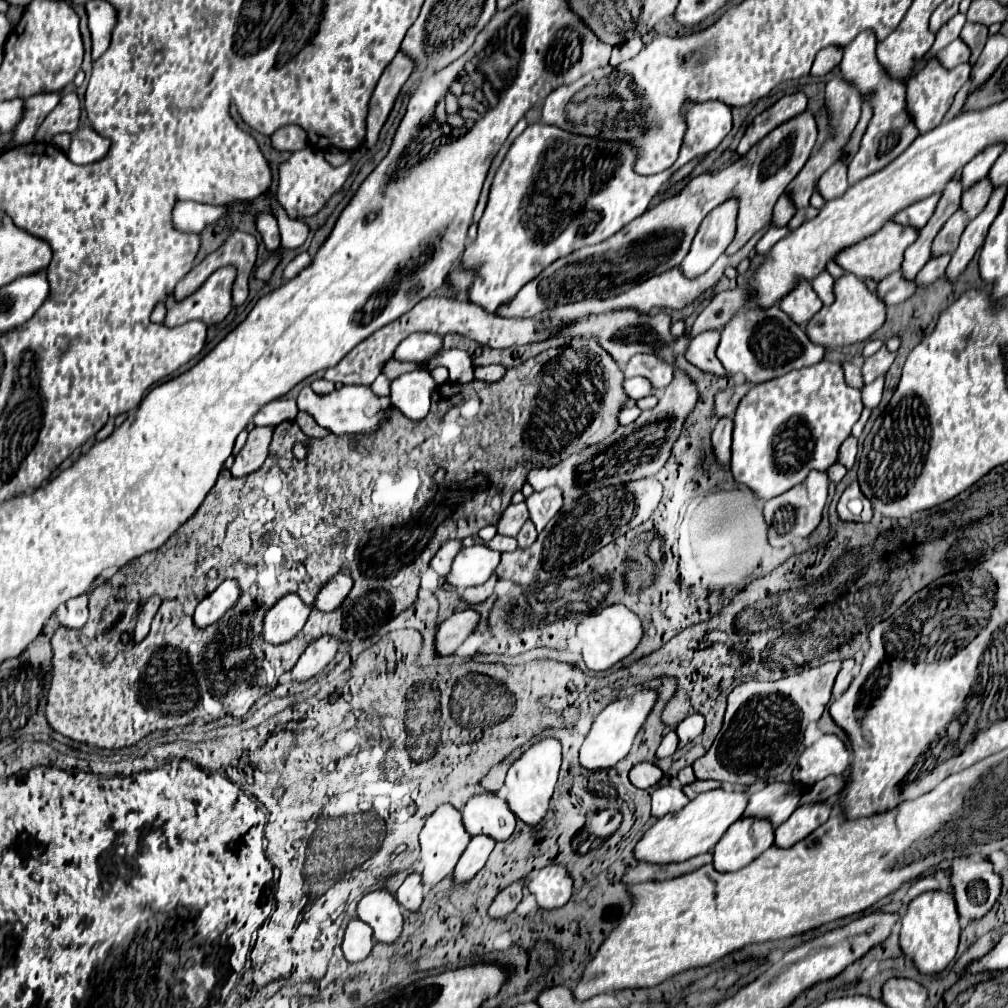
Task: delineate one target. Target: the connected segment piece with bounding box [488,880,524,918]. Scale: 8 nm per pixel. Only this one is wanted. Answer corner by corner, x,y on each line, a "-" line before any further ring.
516,880
516,882
508,884
504,890
500,890
498,896
494,898
488,914
492,918
508,916
518,906
518,902
522,900
522,888
524,888
524,880

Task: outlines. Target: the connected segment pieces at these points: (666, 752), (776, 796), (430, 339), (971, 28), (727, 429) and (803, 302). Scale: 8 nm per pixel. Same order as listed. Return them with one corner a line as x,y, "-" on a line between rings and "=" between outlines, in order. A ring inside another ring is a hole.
672,730
672,732
668,732
668,734
666,734
666,738
662,740
662,744
658,746
658,752
656,752
656,756
658,756
658,758
672,756
672,754
676,752
676,748
678,748
678,736
676,736
676,732
=
772,782
768,786
764,786
760,792
750,794
748,806
746,806
742,818
744,816
764,818
770,824
780,826
796,810
800,796
802,796
802,792
798,792
798,788
790,790
790,784
=
418,332
414,336
408,336
394,352
396,360
412,360
412,362
428,362
432,360
442,348
442,336
440,334
428,334
=
966,24
960,32
960,40
972,50
972,56
970,56
970,64
974,64
986,44
986,38
988,38
988,28
982,26
982,24
=
722,418
718,420
716,430
712,434
712,454
718,466
730,464
730,442
732,442
732,420
=
800,280
798,286
794,288
794,292
790,292
786,298
782,298
780,308
790,316
792,322
796,322
800,328
804,328
810,322
810,318
822,308
822,302
816,296
816,292
812,290
810,282

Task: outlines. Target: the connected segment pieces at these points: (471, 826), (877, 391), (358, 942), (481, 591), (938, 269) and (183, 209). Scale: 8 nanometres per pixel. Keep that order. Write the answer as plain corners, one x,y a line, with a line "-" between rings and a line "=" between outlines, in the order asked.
476,794
462,808
462,822
470,836
490,836
496,842
504,842
516,828
514,816
506,810
506,802
498,796
=
880,376
878,380
874,380
872,384
866,384
862,388
862,404
870,410
874,410
880,404
882,398
882,388
884,388
884,376
=
354,918
344,934
344,942
342,942
342,950
344,950
344,958
354,964
364,960
370,950
372,950
374,942
372,942
372,932
368,924
362,924
362,920
=
492,576
490,580
486,580
484,584
480,586
474,586
474,588
466,588
462,594
460,594
460,600
466,602
466,604
480,604
484,602
488,596
492,596
494,592
494,586
496,586
496,576
=
942,254
942,256
932,256
924,268
916,274
916,284
922,286
922,284
930,284
930,280
936,280
938,276
942,276
942,272
946,272
948,268
948,262
950,262
950,254
=
178,202
172,214
174,226
184,232
202,232
208,224
230,214
228,206
206,206
198,202

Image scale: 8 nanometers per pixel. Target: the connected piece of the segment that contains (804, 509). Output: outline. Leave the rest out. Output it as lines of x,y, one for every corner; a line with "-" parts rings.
810,472
808,478
800,486
794,486
788,492
784,492
782,496
768,500
764,504
764,520
768,524
768,544
774,548
782,548
796,538
810,536
822,520
826,496
828,496
826,472

